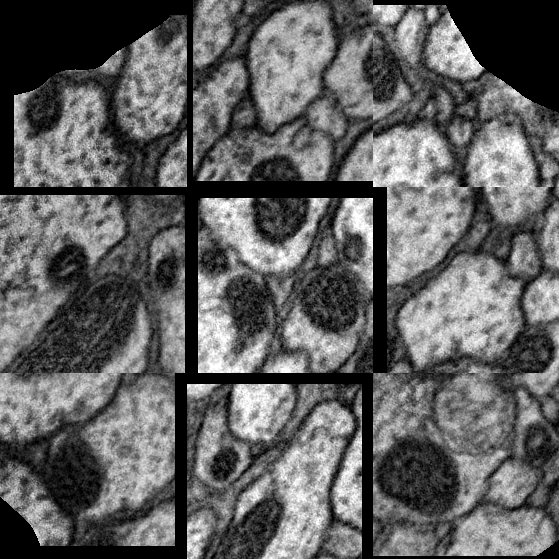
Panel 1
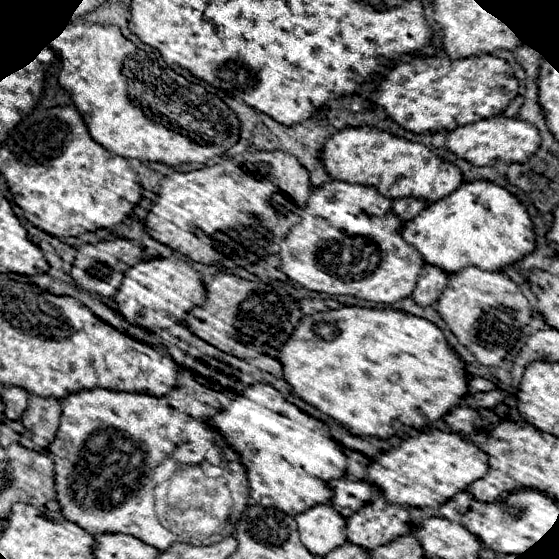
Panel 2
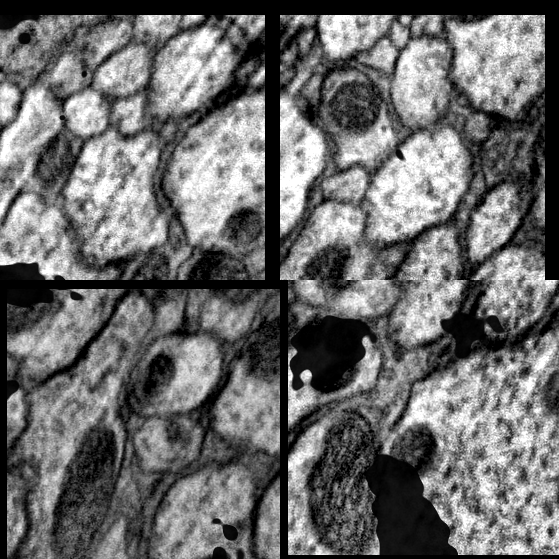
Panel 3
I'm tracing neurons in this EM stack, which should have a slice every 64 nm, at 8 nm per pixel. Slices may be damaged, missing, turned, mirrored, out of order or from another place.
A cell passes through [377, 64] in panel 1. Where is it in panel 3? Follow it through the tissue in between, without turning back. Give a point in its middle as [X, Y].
[352, 109]

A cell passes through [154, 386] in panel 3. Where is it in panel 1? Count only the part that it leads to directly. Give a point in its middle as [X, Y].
[261, 397]

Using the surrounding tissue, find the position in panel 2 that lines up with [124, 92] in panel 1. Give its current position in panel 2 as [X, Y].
[432, 65]

